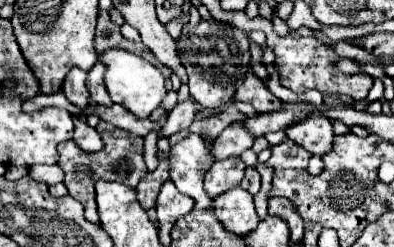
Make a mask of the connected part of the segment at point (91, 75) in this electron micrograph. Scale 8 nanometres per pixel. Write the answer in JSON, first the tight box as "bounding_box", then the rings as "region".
{"bounding_box":[88,61,112,107],"region":[[[98,61],[90,71],[88,71],[88,91],[90,91],[90,97],[94,103],[98,105],[106,105],[110,107],[112,105],[112,99],[106,91],[106,85],[104,85],[104,73],[106,73],[106,65],[102,61]]]}

